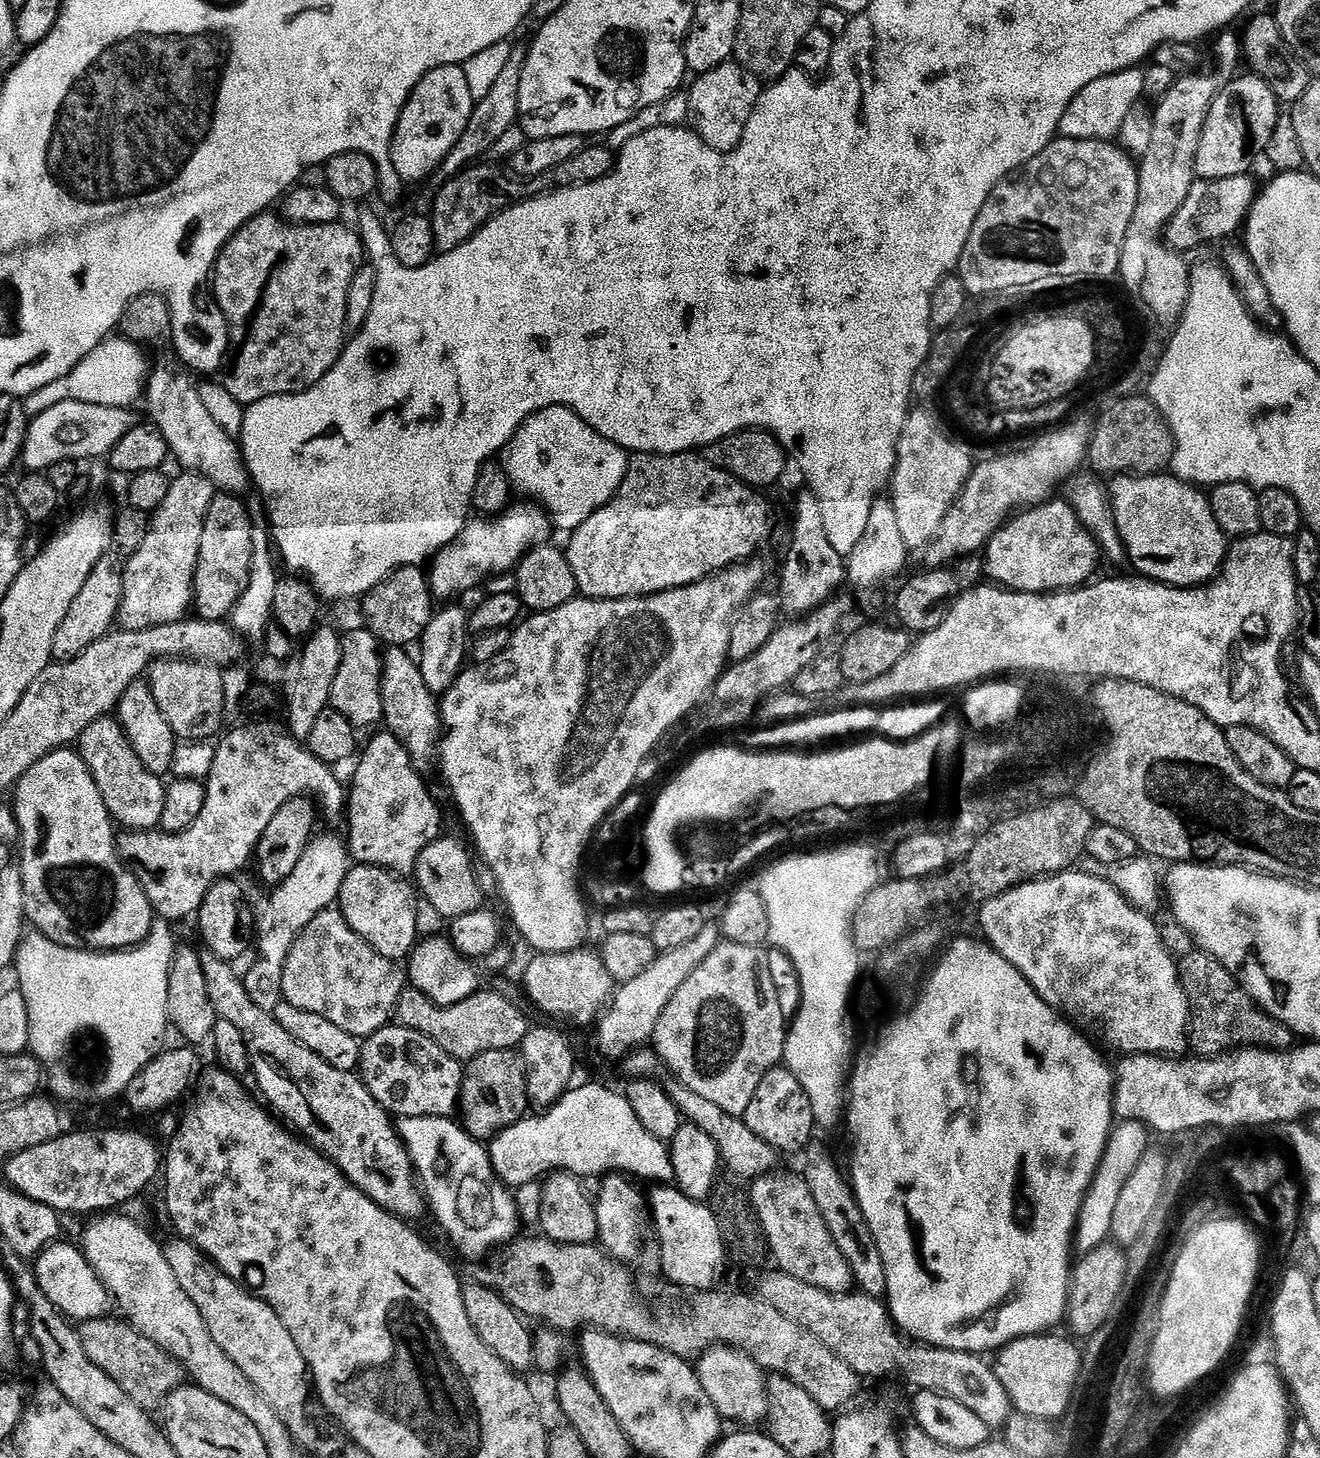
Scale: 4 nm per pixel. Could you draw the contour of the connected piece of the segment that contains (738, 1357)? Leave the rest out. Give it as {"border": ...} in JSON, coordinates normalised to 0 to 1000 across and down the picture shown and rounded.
{"border":[[[544,924],[533,928],[527,936],[528,944],[536,958],[541,962],[546,973],[558,974],[564,978],[571,978],[581,972],[583,964],[580,959],[580,942],[575,936],[567,931],[566,927],[557,925]]]}

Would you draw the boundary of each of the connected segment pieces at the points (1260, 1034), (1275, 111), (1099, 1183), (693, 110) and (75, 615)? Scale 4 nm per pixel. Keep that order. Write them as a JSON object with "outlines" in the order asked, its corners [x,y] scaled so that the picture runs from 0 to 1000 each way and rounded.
{"outlines":[[[[903,652],[898,658],[893,659],[894,675],[897,677],[897,681],[900,685],[900,706],[899,710],[903,713],[902,720],[907,725],[927,724],[938,719],[963,719],[964,720],[975,720],[980,718],[980,709],[977,706],[970,702],[964,697],[960,697],[957,693],[951,689],[945,680],[933,669],[919,656],[908,652]]],[[[951,51],[945,51],[931,54],[918,69],[906,106],[906,121],[910,123],[943,120],[945,115],[958,106],[971,71],[959,55]]],[[[851,767],[839,778],[839,785],[835,793],[835,797],[830,803],[830,809],[827,809],[827,814],[824,815],[824,819],[818,831],[818,837],[815,840],[814,853],[819,859],[829,857],[842,848],[844,829],[847,828],[847,821],[849,820],[850,816],[853,814],[856,805],[859,805],[862,797],[865,797],[865,794],[871,789],[870,779],[871,779],[871,774],[867,770]]],[[[552,43],[541,48],[528,51],[521,63],[521,78],[527,93],[545,104],[555,104],[562,97],[568,78],[576,69],[577,56],[576,53],[561,44]]],[[[80,380],[71,388],[71,391],[68,391],[65,402],[59,405],[59,410],[56,410],[50,424],[47,424],[47,429],[44,429],[41,435],[40,453],[55,453],[56,451],[61,450],[71,440],[86,433],[91,422],[91,414],[94,407],[94,388],[95,385],[92,382]]]]}

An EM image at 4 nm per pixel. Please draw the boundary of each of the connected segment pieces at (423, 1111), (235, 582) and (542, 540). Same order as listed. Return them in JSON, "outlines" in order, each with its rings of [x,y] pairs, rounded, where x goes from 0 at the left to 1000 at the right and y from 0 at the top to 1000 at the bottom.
{"outlines":[[[[295,704],[286,706],[275,714],[273,719],[271,737],[280,748],[280,750],[291,759],[292,763],[300,767],[307,765],[339,765],[346,762],[348,748],[352,741],[352,730],[345,727],[335,717],[332,717],[323,709],[317,709],[310,705]]],[[[165,339],[158,348],[148,389],[147,420],[153,425],[170,425],[183,410],[189,396],[190,356],[189,346],[179,339]]],[[[389,345],[375,355],[361,355],[364,357],[359,357],[360,356],[358,356],[357,358],[352,359],[352,364],[348,366],[348,370],[330,379],[326,387],[326,389],[327,389],[327,392],[326,390],[326,403],[328,409],[331,412],[342,412],[342,409],[345,409],[348,406],[355,406],[357,403],[362,403],[369,395],[379,395],[381,392],[387,393],[400,379],[416,372],[415,367],[420,365],[420,360],[416,352],[408,345],[400,345],[403,346]]]]}

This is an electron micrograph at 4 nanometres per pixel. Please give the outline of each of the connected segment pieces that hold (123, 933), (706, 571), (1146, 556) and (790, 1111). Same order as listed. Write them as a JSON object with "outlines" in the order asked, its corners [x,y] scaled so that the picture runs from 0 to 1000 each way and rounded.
{"outlines":[[[[51,512],[35,517],[20,528],[12,538],[11,545],[11,556],[15,567],[15,596],[20,633],[47,650],[81,654],[107,648],[114,641],[115,620],[91,588],[89,571],[85,559],[60,515]]],[[[514,310],[510,313],[495,313],[493,311],[482,311],[476,316],[476,322],[470,335],[464,340],[464,343],[456,347],[441,361],[433,366],[433,370],[429,375],[429,381],[432,385],[432,391],[435,391],[437,404],[447,412],[477,412],[483,409],[498,409],[499,406],[506,406],[509,403],[518,403],[520,401],[527,401],[536,395],[542,395],[549,390],[555,389],[561,385],[569,385],[569,381],[582,370],[582,364],[585,362],[585,354],[582,352],[582,346],[578,343],[573,335],[567,335],[552,324],[538,318],[533,312],[527,310]]],[[[848,325],[842,330],[841,345],[848,364],[854,383],[861,390],[864,396],[886,401],[889,403],[911,402],[923,393],[929,381],[929,367],[923,362],[918,352],[918,344],[908,334],[891,329],[888,325],[855,326]]],[[[595,731],[584,733],[577,739],[574,748],[571,748],[571,753],[568,753],[568,759],[565,759],[565,764],[562,766],[565,772],[577,781],[589,791],[608,791],[612,785],[616,784],[615,776],[619,776],[617,763],[614,760],[614,755],[611,748],[605,742],[605,739]]]]}

